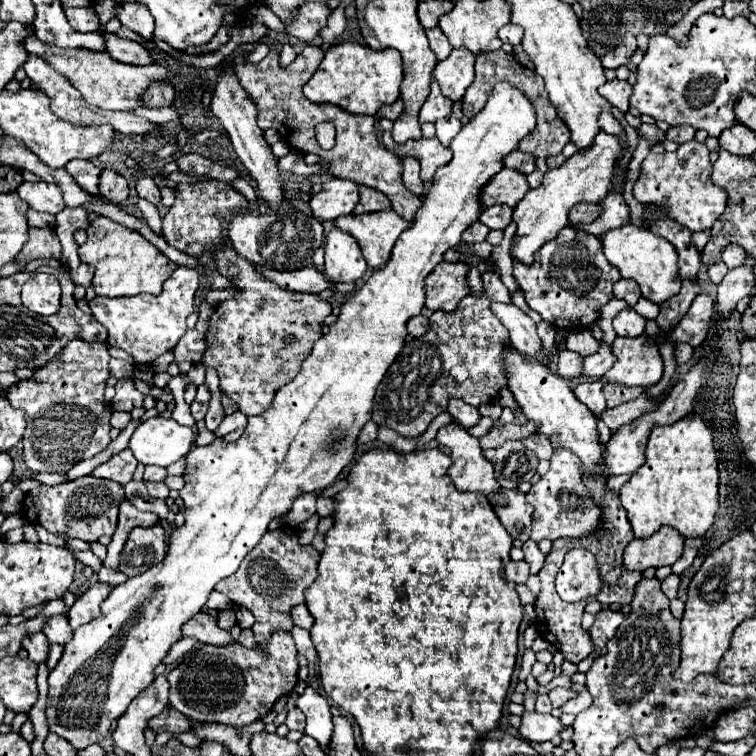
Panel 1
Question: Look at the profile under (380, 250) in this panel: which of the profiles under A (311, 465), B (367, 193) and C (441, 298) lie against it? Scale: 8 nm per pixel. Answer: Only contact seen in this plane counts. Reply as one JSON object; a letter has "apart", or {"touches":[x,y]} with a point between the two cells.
{"A":{"touches":[392,247]},"B":{"touches":[371,211]},"C":"apart"}

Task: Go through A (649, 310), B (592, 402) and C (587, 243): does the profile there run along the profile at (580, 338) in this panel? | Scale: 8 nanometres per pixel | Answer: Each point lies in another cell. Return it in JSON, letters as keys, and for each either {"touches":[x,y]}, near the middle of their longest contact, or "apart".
{"A":"apart","B":"apart","C":{"touches":[582,329]}}

